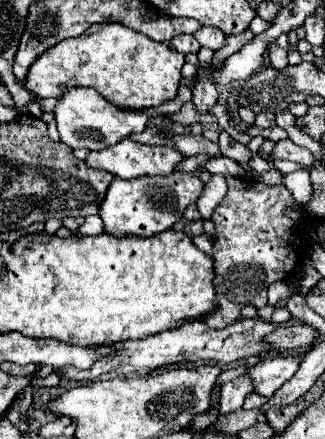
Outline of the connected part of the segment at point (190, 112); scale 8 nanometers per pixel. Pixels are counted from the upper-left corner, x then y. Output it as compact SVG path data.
M191 101L184 104L179 111L166 115L171 117L174 123L187 126L195 122L200 124L211 124L216 121L216 118L210 113L201 114L197 112Z

